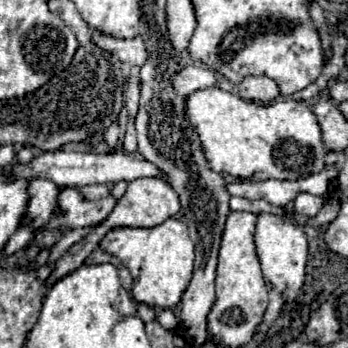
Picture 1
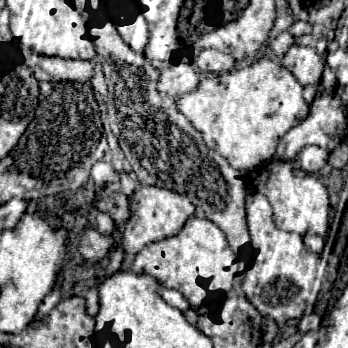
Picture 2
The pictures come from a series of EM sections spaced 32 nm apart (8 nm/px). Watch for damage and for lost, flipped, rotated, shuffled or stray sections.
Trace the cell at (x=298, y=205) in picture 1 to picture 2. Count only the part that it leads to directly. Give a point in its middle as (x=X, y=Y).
(x=312, y=159)

